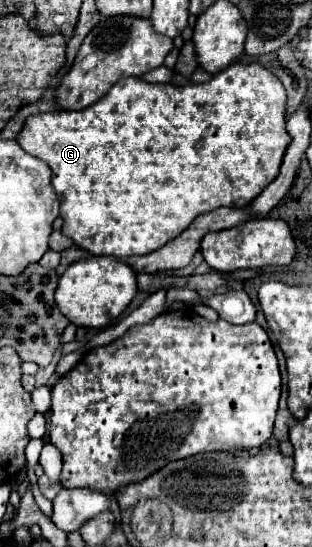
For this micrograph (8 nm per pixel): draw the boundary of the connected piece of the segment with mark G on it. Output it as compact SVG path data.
M233 63L225 71L217 73L209 83L201 85L185 85L175 87L169 83L147 83L139 77L127 77L121 79L117 85L109 89L109 93L97 101L95 105L81 109L81 111L53 111L53 113L37 113L25 121L25 129L17 135L17 143L33 157L43 159L51 169L51 185L61 201L61 217L63 217L63 235L73 239L81 249L89 251L91 255L107 255L125 259L129 255L139 253L151 253L159 247L163 247L167 241L175 239L181 231L185 231L191 221L207 211L219 209L219 207L249 207L251 201L279 175L279 167L285 155L285 149L289 147L291 139L285 127L287 107L285 107L285 89L283 83L265 67L259 63Z

